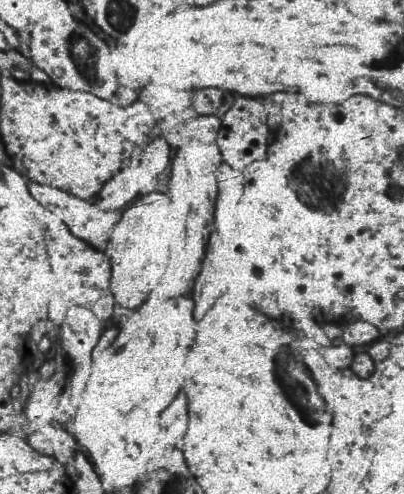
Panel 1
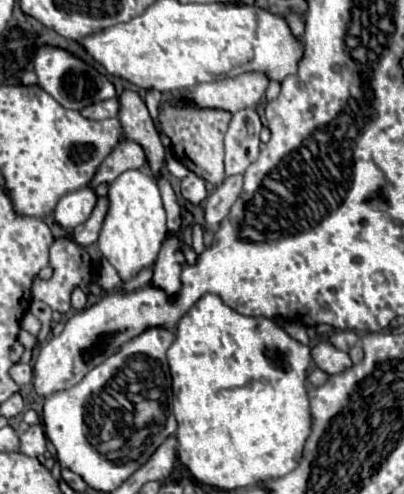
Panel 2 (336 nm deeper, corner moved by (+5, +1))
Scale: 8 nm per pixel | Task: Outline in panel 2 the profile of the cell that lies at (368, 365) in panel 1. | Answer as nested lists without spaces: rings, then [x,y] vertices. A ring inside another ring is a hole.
[[[320,342],[312,348],[312,358],[318,368],[322,368],[328,374],[340,374],[342,370],[352,366],[352,360],[346,352],[334,348],[330,342]]]

